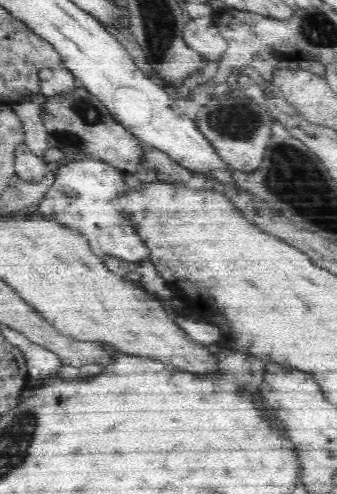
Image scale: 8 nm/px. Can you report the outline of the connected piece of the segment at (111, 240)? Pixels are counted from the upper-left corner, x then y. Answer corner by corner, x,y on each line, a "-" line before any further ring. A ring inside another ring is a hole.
90,156
80,157
56,171
53,185
39,202
38,212
45,219
77,230
90,245
93,255
99,258
121,258
123,262
134,266
145,260
150,261
149,248
145,242
141,242
141,238
137,238
133,226
129,226
125,220
119,221
117,213
113,213
117,194
125,194
125,190
129,190
129,186
108,162

